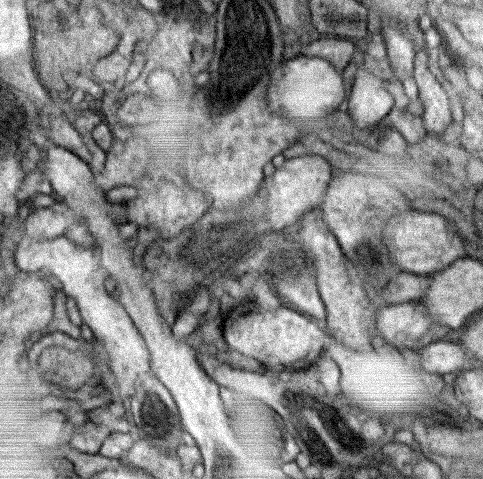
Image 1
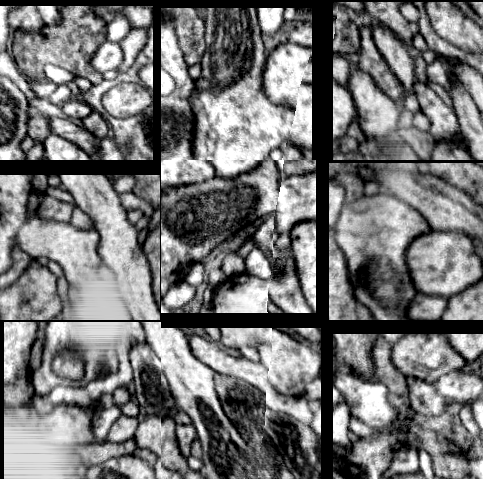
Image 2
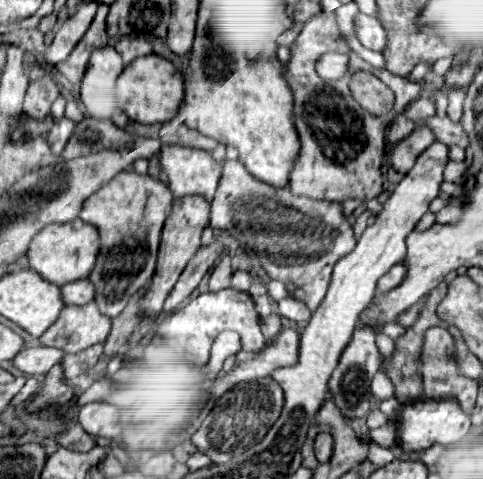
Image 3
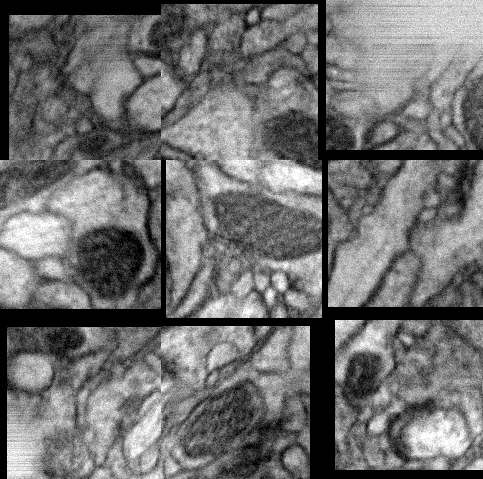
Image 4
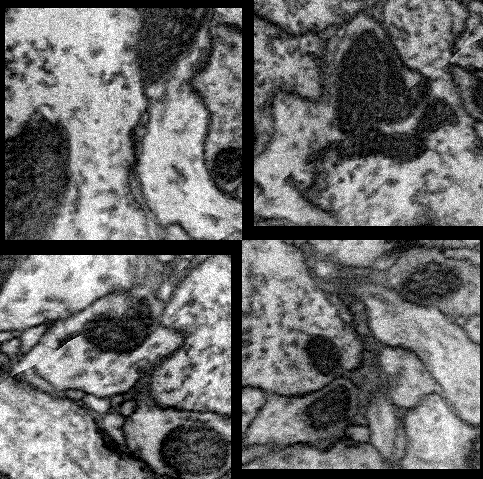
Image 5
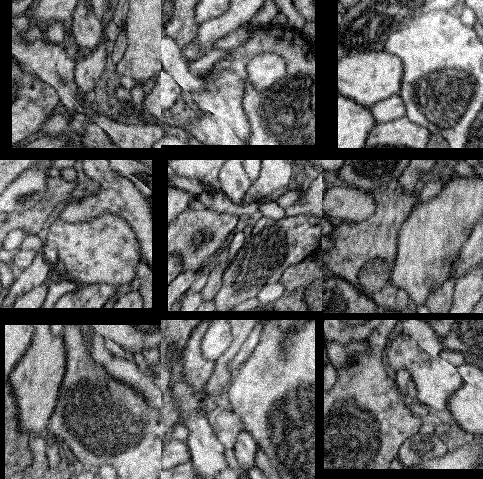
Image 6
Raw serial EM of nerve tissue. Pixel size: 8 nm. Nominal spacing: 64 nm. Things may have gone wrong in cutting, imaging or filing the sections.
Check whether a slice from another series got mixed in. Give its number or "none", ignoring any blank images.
5

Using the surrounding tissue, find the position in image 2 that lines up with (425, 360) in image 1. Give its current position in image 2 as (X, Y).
(434, 390)

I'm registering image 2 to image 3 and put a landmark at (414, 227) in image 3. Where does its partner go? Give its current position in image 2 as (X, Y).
(88, 220)

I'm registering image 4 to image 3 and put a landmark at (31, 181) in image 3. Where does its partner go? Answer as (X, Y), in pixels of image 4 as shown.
(31, 161)

